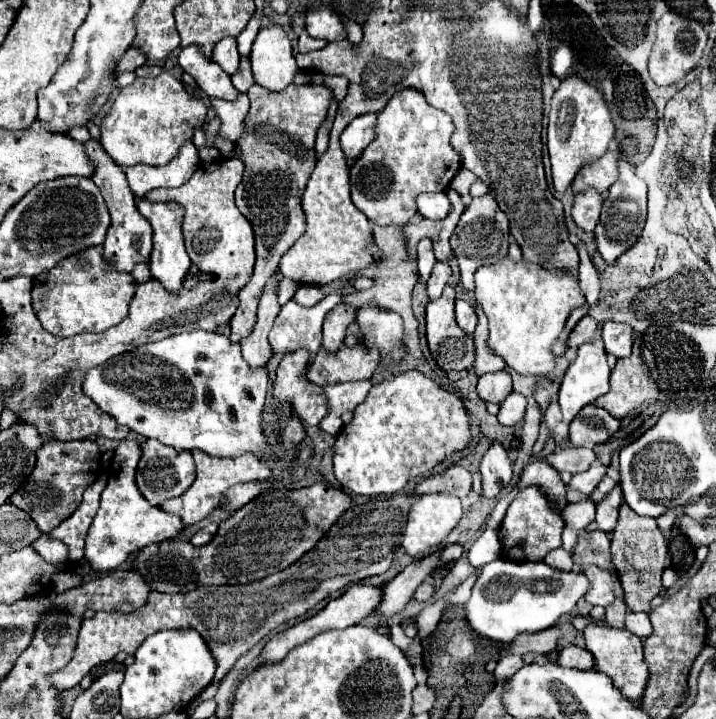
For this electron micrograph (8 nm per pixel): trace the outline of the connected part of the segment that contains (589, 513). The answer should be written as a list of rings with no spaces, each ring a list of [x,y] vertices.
[[[590,497],[584,499],[584,501],[568,503],[560,515],[562,515],[564,525],[566,525],[568,529],[582,531],[582,529],[588,527],[588,523],[594,521],[594,515],[596,515],[596,503],[594,503]]]

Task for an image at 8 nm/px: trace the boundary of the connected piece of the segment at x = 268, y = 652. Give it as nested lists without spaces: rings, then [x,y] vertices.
[[[364,583],[352,585],[342,597],[328,601],[328,605],[326,605],[320,613],[316,613],[314,617],[304,619],[304,621],[300,621],[300,623],[288,627],[286,631],[274,635],[274,637],[268,641],[268,645],[264,647],[264,651],[262,651],[262,655],[260,655],[260,661],[262,661],[262,663],[276,663],[276,661],[284,659],[284,657],[288,655],[288,651],[292,651],[294,647],[306,643],[306,641],[310,641],[310,639],[314,639],[316,635],[320,635],[320,633],[324,633],[324,631],[330,631],[330,629],[346,629],[346,627],[350,627],[350,625],[358,625],[362,619],[366,619],[368,615],[372,615],[372,613],[378,609],[378,605],[380,605],[380,601],[382,601],[382,589],[384,589],[382,585],[364,585]]]

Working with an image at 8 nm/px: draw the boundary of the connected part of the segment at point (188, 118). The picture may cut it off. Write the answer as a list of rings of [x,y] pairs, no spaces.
[[[160,73],[158,77],[152,79],[136,79],[132,85],[122,87],[120,93],[114,99],[114,107],[110,109],[110,113],[104,117],[102,121],[102,147],[104,151],[120,165],[120,167],[130,167],[130,165],[138,165],[138,163],[146,163],[146,165],[168,165],[180,151],[180,147],[186,141],[192,141],[194,137],[194,129],[204,127],[206,123],[206,105],[200,97],[190,95],[184,85],[172,77],[170,73]]]

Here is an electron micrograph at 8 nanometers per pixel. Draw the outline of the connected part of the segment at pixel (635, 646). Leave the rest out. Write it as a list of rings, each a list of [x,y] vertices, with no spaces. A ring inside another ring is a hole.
[[[586,625],[584,629],[584,639],[586,639],[586,649],[594,655],[596,659],[596,669],[612,677],[614,685],[628,697],[630,701],[638,701],[648,685],[648,665],[642,657],[642,641],[632,635],[626,629],[614,629],[614,627],[600,627],[600,625]]]

